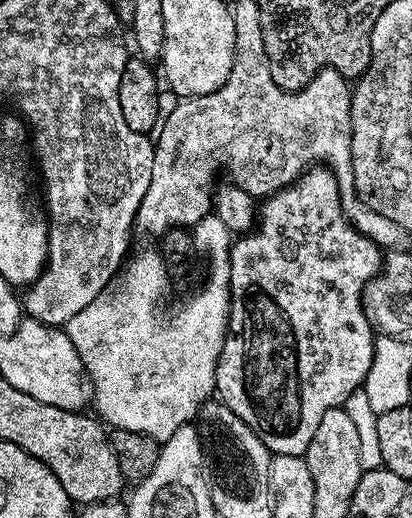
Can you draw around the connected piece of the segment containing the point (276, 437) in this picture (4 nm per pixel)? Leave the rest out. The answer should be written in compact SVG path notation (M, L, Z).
M313 166L301 173L293 183L274 192L260 205L255 227L236 237L237 241L227 248L231 262L231 278L229 279L229 329L225 332L223 350L217 363L216 395L221 403L226 404L232 412L239 414L247 426L262 442L269 447L270 453L279 456L304 456L309 449L311 438L315 438L315 430L319 430L319 421L327 410L339 408L352 391L362 387L367 378L367 370L371 368L373 357L373 341L375 329L370 324L367 314L361 305L361 295L366 284L381 270L383 263L382 249L371 238L359 234L355 226L345 216L343 193L340 183L332 171L325 166Z

